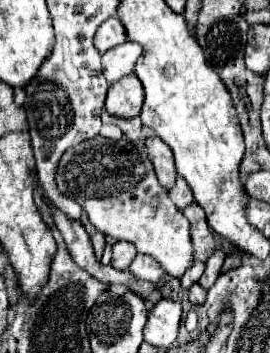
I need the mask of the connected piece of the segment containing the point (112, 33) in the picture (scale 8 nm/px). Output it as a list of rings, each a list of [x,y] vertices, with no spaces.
[[[118,17],[106,19],[94,35],[94,45],[100,53],[106,53],[110,47],[116,47],[124,41],[126,41],[126,31],[124,31],[124,25],[120,23]]]

